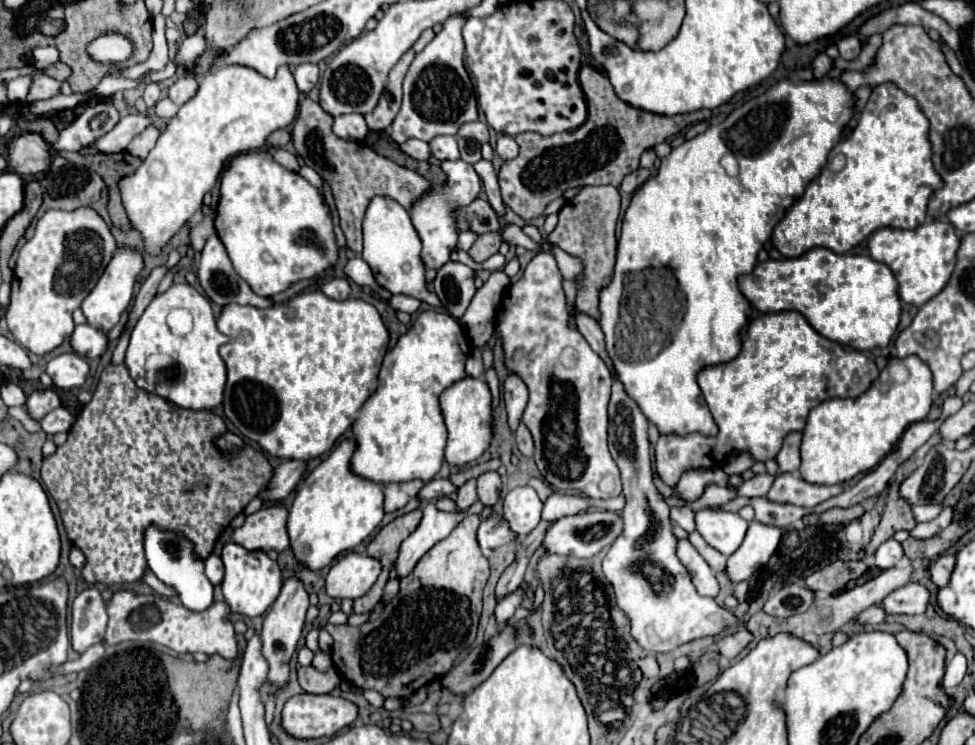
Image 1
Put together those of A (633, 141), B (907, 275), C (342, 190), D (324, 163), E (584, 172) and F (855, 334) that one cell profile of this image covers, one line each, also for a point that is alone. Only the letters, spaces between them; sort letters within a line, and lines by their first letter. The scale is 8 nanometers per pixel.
A E
B
C D
F

